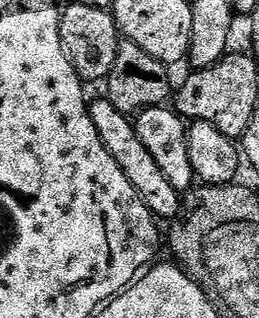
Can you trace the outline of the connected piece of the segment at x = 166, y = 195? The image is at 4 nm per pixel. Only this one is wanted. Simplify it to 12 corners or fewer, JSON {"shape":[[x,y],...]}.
{"shape":[[108,97],[89,104],[107,153],[158,220],[182,214],[182,192]]}

